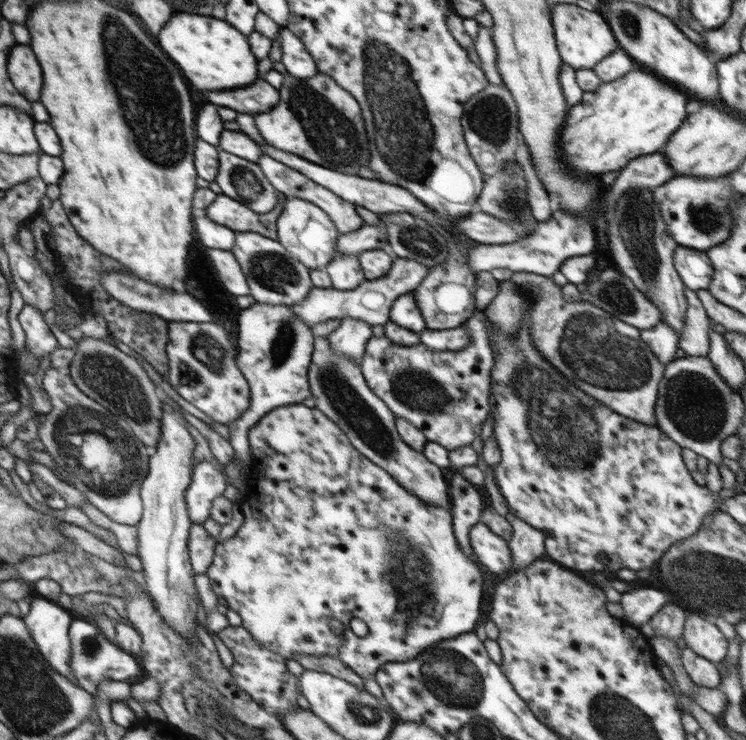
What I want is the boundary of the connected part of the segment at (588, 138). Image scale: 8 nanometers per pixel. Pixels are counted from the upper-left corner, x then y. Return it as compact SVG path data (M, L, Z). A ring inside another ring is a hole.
M638 67L618 80L602 82L595 92L586 92L581 102L567 112L559 138L562 160L566 160L576 176L621 170L633 159L661 151L688 116L689 102L688 93Z

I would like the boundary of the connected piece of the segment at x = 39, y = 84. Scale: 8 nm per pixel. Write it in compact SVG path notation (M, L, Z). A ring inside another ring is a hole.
M30 45L10 48L7 74L16 91L30 102L40 101L44 91L44 70Z

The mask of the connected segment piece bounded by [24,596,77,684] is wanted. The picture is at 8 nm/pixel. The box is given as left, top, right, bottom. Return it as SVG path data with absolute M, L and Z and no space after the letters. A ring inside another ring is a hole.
M32 596L28 601L30 610L24 619L42 657L62 676L77 684L70 666L73 658L72 638L69 636L72 616L64 607L60 608L44 598Z

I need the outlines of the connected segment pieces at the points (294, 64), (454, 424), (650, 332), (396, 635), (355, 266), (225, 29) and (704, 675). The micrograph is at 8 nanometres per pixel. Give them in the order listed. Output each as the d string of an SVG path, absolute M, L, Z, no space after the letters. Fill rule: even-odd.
M286 27L279 28L282 64L288 75L297 79L310 78L318 75L318 68L308 53L308 49Z
M476 310L474 314L462 324L471 334L471 343L467 348L458 351L432 351L422 344L406 345L396 344L388 337L372 335L365 346L360 368L367 385L378 398L397 416L412 423L419 431L425 434L428 441L441 444L449 451L455 448L471 445L476 436L481 434L488 414L494 407L491 398L491 370L495 358L486 333L484 319L487 316L484 310Z
M660 322L652 328L641 330L641 339L662 364L668 365L676 359L679 335L667 324Z
M303 403L279 406L267 412L248 433L249 445L253 454L250 475L244 492L244 498L238 501L244 524L238 528L238 532L218 542L213 561L206 572L210 584L219 600L230 609L237 612L243 623L241 624L254 640L262 644L264 648L277 653L282 658L294 659L297 654L320 656L332 656L339 658L346 666L349 666L362 678L374 676L376 670L386 662L406 662L414 656L426 651L426 648L436 645L439 641L456 638L458 635L474 630L474 626L480 620L482 614L482 596L484 596L484 578L479 564L476 564L466 554L462 553L458 540L454 535L452 516L446 508L424 504L423 500L410 494L398 481L390 476L383 468L366 458L357 448L354 448L349 438L342 429L334 424L321 410L316 407L309 408ZM306 610L312 610L314 614L322 614L326 618L340 618L344 622L345 630L342 638L330 646L304 646L306 644ZM352 618L360 618L368 624L370 634L366 638L358 638L350 627Z
M335 253L326 267L332 284L338 290L352 290L367 280L356 255Z
M198 14L171 16L158 36L164 52L176 60L184 76L202 90L232 90L254 84L258 62L250 50L248 38L223 19Z
M688 646L681 653L681 661L694 684L706 688L720 688L721 674L718 671L719 666L717 664L698 656Z

